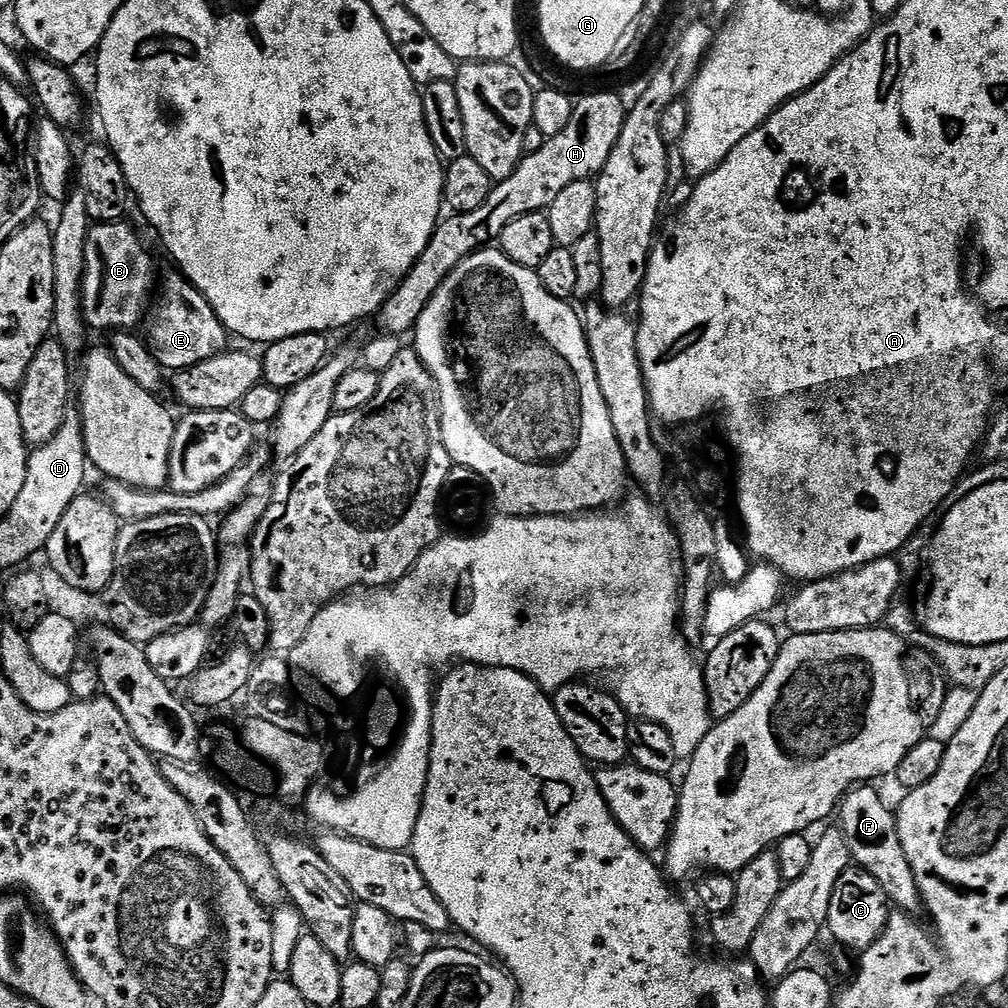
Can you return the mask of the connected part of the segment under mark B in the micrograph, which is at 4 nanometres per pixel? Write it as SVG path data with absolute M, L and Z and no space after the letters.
M128 222L93 223L89 227L86 238L86 270L82 286L84 323L89 329L135 329L135 324L145 319L150 297L157 284L156 264L152 261L143 238L128 225Z

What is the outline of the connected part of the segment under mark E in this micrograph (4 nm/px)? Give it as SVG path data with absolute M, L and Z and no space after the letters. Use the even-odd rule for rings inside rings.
M172 270L165 280L163 277L159 281L158 295L146 316L147 324L148 349L164 370L189 368L206 358L214 358L229 347L230 333L210 306L210 302L176 270ZM159 292L160 297L158 297Z

